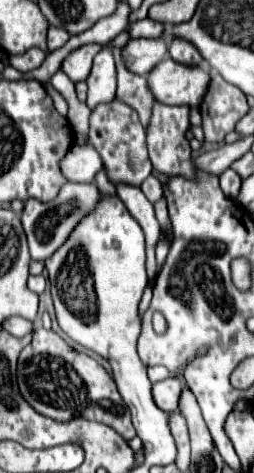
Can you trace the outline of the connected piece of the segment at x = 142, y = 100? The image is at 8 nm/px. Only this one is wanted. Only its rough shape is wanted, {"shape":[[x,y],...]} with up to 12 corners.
{"shape":[[114,49],[118,69],[116,99],[132,105],[148,127],[154,97],[146,77],[124,69],[120,49]]}

